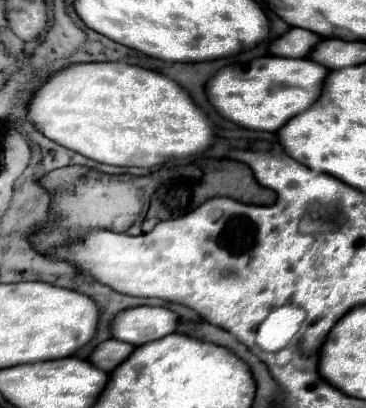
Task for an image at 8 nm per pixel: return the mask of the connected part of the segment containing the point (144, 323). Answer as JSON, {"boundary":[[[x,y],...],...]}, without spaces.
{"boundary":[[[136,306],[118,312],[110,324],[112,338],[128,342],[132,346],[158,340],[176,330],[178,316],[168,308]]]}

